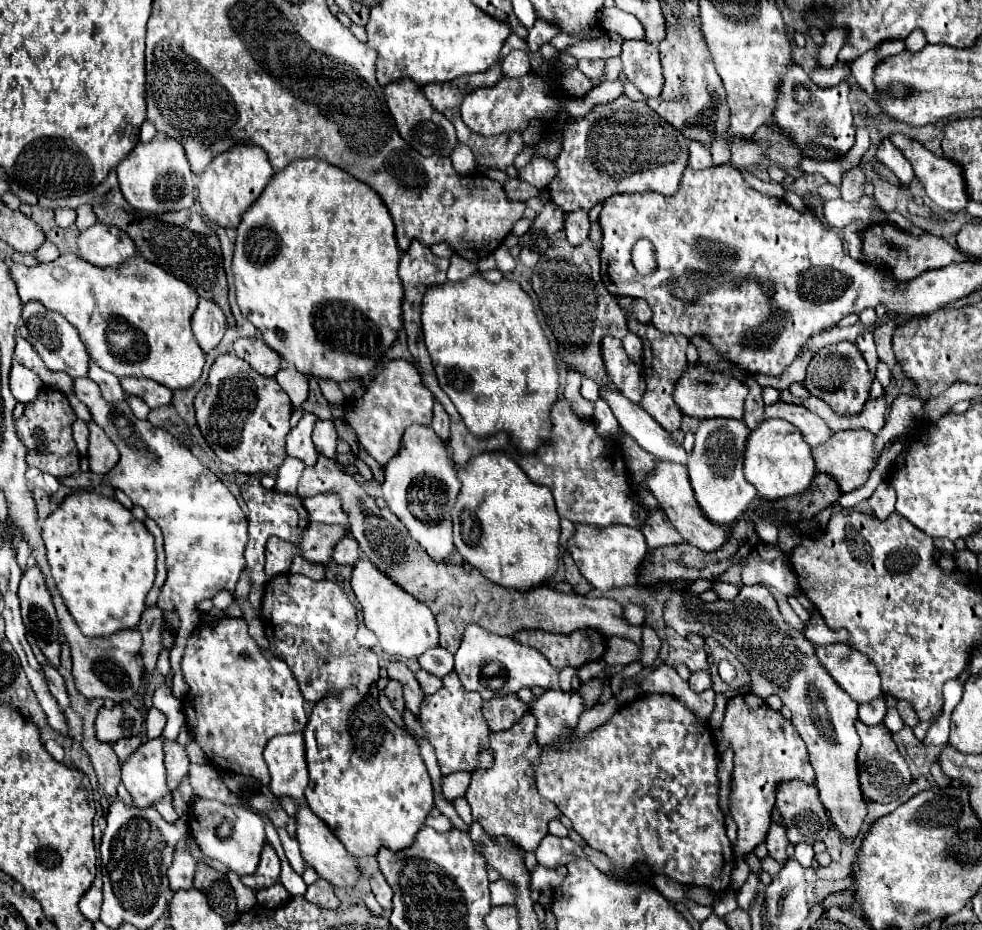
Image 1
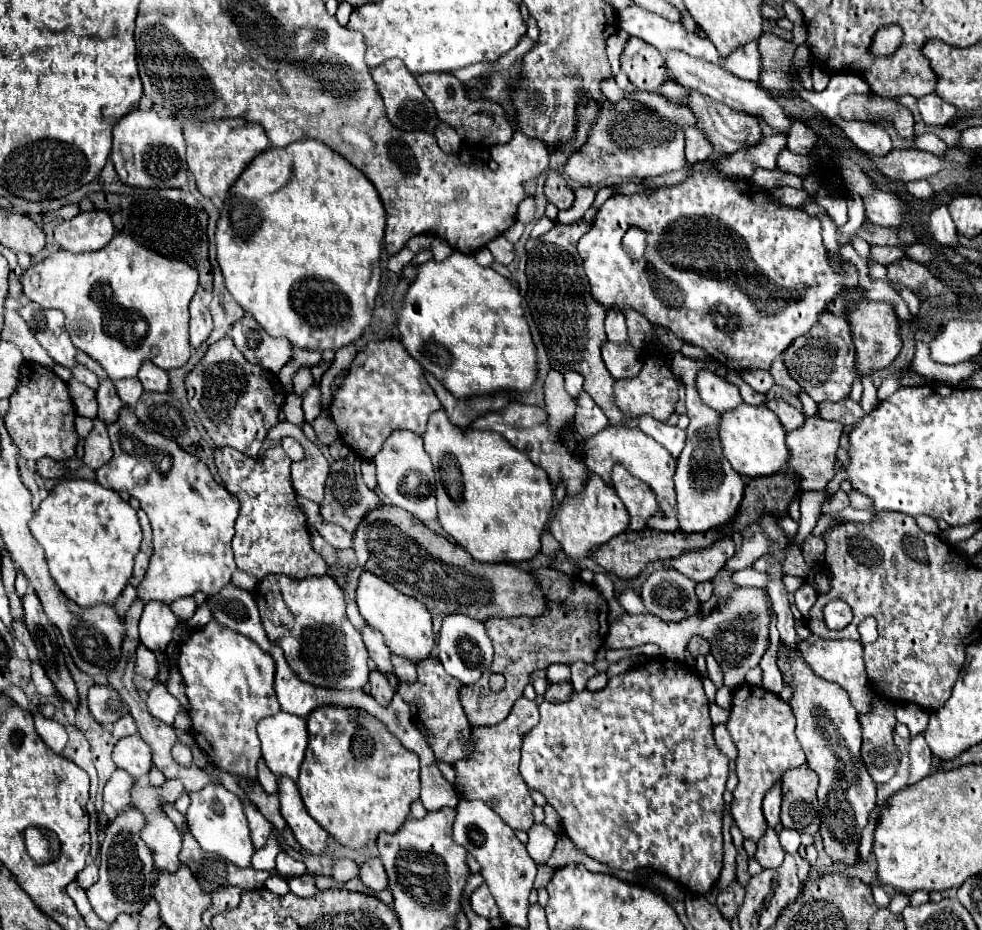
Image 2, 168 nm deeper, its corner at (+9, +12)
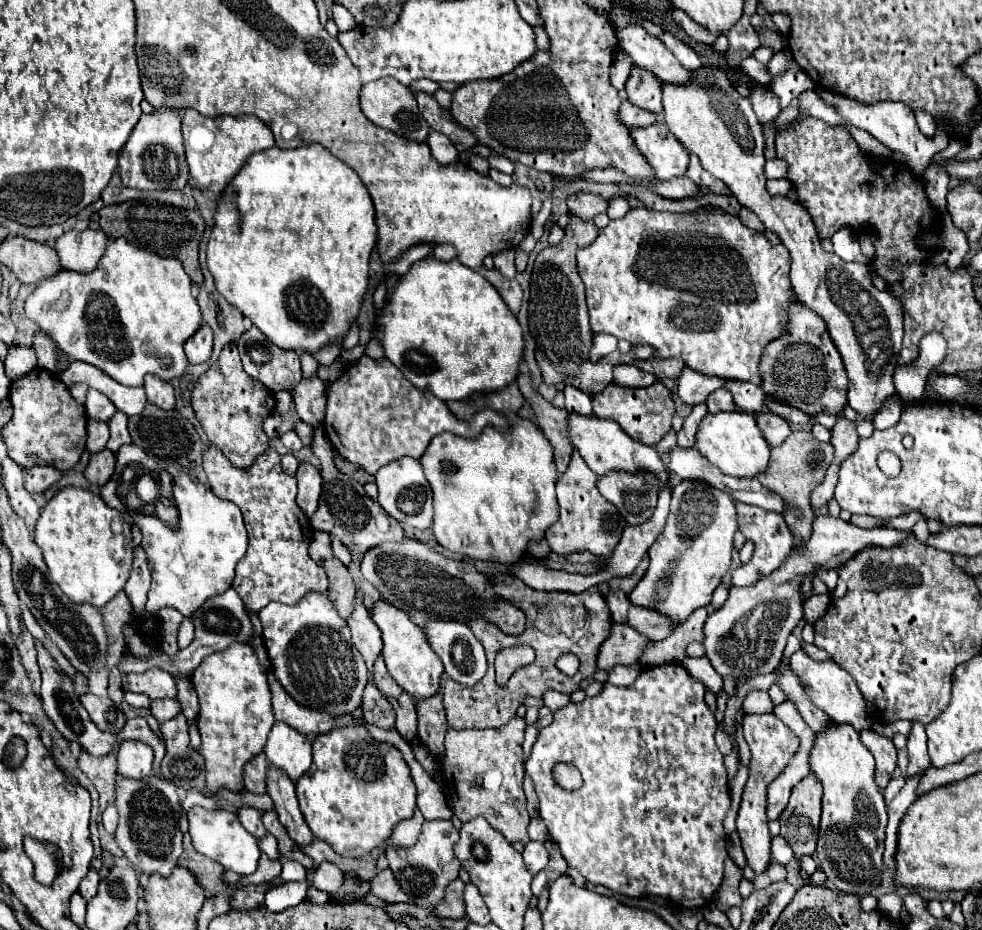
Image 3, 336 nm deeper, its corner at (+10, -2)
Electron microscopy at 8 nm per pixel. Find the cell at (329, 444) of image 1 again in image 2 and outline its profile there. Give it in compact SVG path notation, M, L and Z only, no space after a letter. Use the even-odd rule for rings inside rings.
M313 383L313 387L309 387L307 391L301 393L303 399L303 411L305 411L305 421L311 423L321 411L323 411L323 403L321 403L321 391L319 391L319 383Z

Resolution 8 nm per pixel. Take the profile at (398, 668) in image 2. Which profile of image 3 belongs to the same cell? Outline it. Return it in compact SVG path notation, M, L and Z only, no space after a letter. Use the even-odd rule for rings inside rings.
M378 657L378 663L374 663L374 683L386 697L400 697L404 691L402 687L392 679L392 675L386 669L386 663L382 657Z

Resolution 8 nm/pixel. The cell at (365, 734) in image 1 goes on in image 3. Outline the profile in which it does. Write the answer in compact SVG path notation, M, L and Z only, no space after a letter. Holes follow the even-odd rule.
M358 725L316 735L312 743L312 757L314 759L310 769L296 783L296 797L314 837L330 843L338 855L362 859L372 849L382 847L400 821L410 819L414 815L416 785L410 775L410 767L394 745L376 741L366 727Z

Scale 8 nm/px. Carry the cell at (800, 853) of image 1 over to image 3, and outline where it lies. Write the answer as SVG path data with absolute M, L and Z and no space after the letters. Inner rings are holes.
M774 837L772 839L772 859L778 861L780 865L788 865L794 859L794 851L788 845L788 841L784 837Z

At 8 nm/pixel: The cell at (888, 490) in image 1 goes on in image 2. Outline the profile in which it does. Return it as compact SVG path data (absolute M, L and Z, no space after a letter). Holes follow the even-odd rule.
M849 491L847 495L849 495L849 505L851 505L853 509L873 509L873 507L871 507L871 499L865 497L863 493L859 493L859 491Z

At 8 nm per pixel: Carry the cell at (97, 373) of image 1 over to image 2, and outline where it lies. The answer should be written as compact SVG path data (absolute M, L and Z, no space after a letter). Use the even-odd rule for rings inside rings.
M99 379L99 389L97 389L97 401L99 401L99 413L97 417L103 419L103 423L115 423L119 419L121 409L125 409L127 405L123 405L123 401L119 399L119 395L115 393L115 387L111 381L103 381Z

